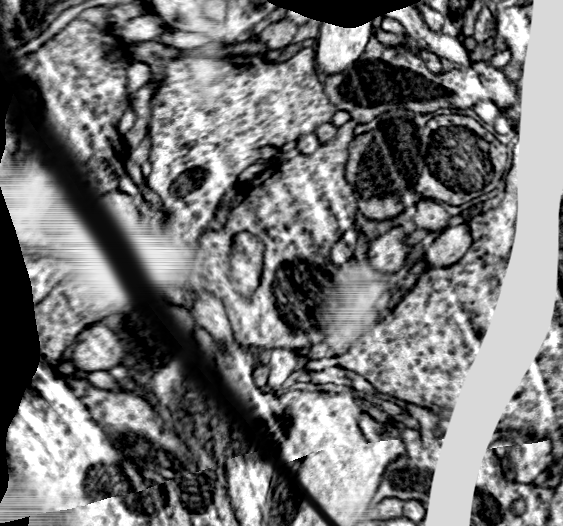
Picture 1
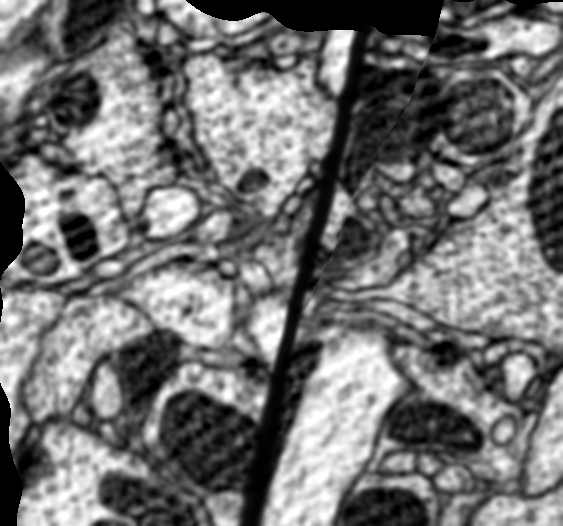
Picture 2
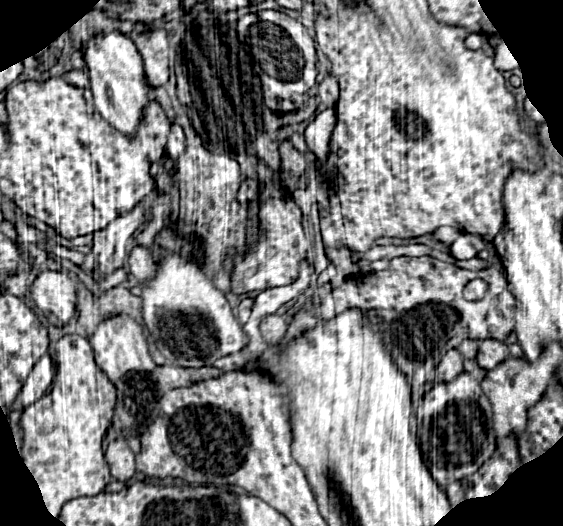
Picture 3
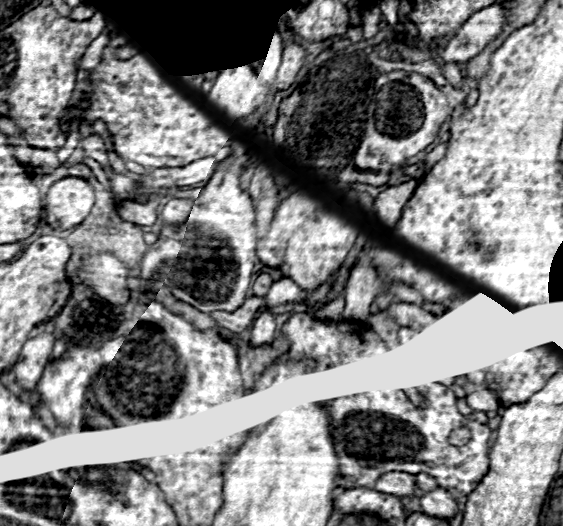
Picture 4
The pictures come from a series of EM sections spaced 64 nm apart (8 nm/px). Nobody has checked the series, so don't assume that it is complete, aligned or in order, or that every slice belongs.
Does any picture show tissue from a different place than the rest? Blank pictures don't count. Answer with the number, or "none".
none

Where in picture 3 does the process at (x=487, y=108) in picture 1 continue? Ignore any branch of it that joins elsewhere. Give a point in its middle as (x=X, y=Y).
(x=290, y=0)

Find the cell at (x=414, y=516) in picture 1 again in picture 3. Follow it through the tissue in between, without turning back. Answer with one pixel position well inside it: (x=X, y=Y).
(x=470, y=348)

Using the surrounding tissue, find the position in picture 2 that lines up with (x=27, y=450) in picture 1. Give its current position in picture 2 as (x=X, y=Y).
(x=33, y=518)

